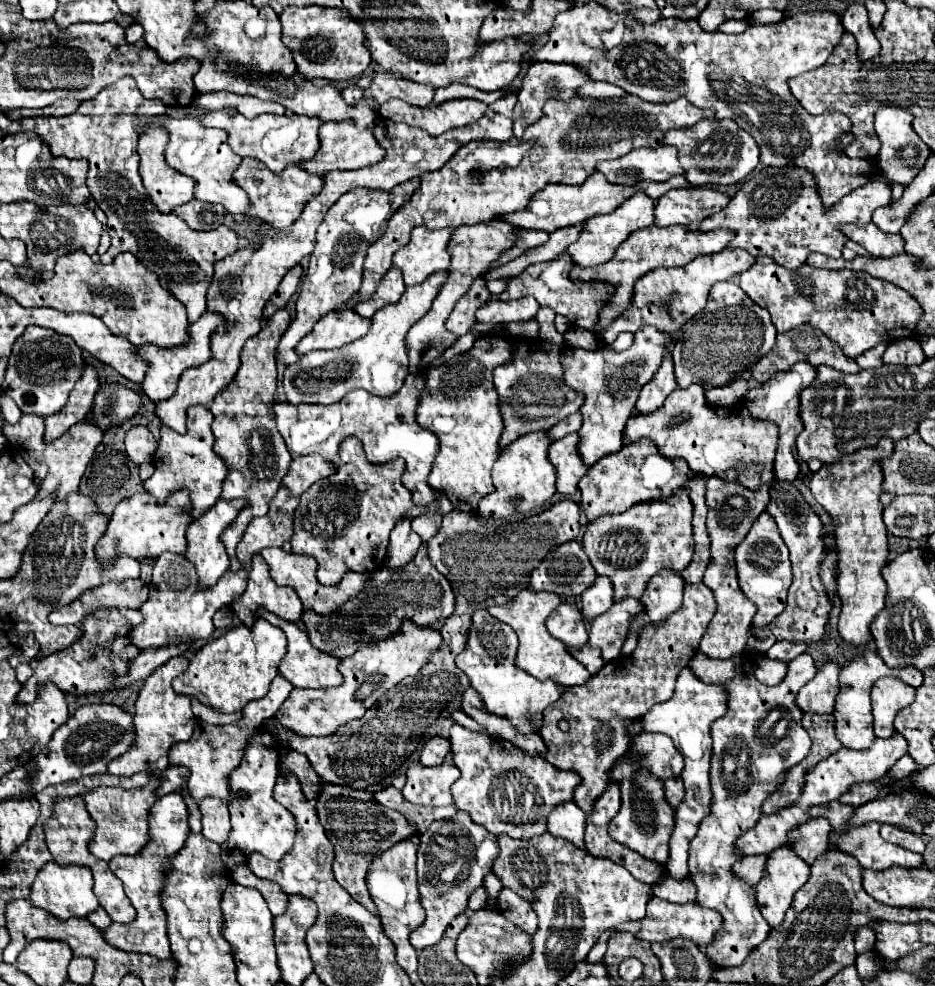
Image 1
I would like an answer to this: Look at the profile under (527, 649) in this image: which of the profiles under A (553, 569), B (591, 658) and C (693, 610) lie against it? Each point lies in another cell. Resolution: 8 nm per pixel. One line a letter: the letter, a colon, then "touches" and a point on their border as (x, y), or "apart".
A: touches (546, 591)
B: touches (579, 661)
C: touches (579, 684)

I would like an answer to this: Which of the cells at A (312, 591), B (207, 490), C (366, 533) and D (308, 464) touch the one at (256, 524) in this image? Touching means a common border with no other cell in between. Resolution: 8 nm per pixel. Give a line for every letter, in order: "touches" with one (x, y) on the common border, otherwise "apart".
A: touches (269, 546)
B: apart
C: touches (293, 518)
D: touches (288, 493)

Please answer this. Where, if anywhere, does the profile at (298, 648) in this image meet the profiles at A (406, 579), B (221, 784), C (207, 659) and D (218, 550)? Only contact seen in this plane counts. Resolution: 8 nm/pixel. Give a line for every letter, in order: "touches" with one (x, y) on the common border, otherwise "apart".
A: touches (318, 648)
B: touches (287, 680)
C: touches (284, 635)
D: apart

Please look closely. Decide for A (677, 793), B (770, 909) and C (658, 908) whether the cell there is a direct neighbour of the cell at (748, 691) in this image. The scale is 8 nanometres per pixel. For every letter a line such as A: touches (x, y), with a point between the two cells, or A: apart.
A: apart
B: touches (759, 909)
C: touches (720, 915)

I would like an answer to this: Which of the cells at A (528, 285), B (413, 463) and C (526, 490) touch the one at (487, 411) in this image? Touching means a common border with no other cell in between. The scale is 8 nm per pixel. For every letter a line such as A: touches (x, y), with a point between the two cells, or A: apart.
A: apart
B: touches (438, 445)
C: touches (492, 483)

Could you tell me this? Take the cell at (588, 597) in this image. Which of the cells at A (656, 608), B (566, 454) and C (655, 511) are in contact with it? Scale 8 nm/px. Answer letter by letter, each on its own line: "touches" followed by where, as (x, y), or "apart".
A: apart
B: apart
C: touches (611, 584)

